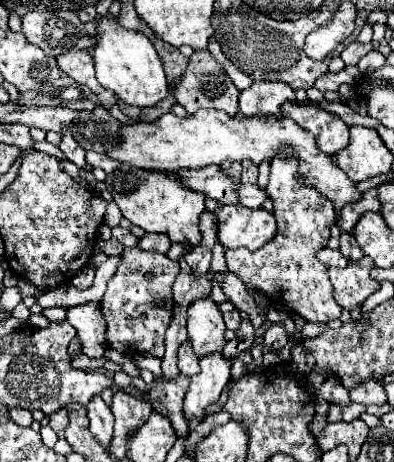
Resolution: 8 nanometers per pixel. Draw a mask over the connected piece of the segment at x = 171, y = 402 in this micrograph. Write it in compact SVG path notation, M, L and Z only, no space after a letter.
M179 374L179 378L175 378L175 380L155 378L151 390L147 392L153 410L159 414L165 414L165 418L171 420L179 440L185 440L189 436L189 426L181 412L181 404L183 404L187 386L189 386L189 378Z

